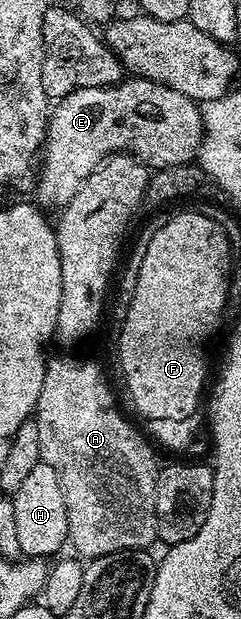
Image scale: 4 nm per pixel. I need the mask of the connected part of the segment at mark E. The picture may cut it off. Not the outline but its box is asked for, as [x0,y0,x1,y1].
[35,78,204,205]

